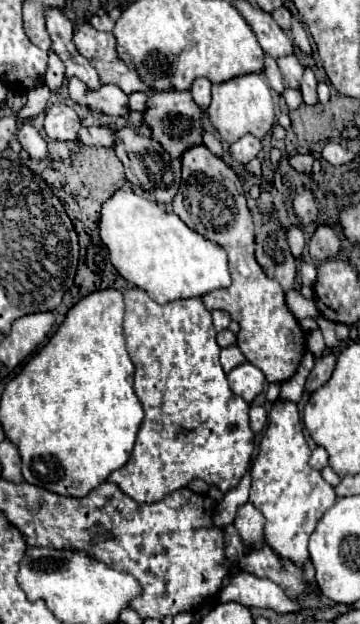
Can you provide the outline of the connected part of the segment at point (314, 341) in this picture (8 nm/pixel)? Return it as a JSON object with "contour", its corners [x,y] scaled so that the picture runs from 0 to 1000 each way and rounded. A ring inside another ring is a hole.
{"contour":[[[869,527],[869,530],[858,534],[858,563],[864,563],[869,569],[892,569],[897,559],[903,559],[897,537],[886,534],[886,527]]]}

